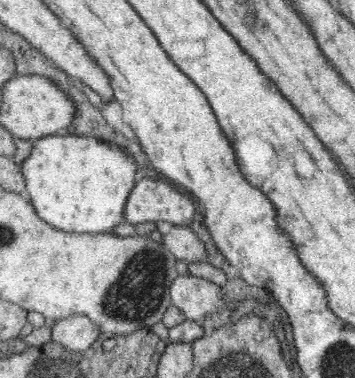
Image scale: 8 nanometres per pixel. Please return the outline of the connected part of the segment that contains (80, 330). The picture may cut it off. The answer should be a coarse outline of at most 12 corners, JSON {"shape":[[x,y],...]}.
{"shape":[[86,315],[56,320],[51,339],[83,352],[102,333]]}

